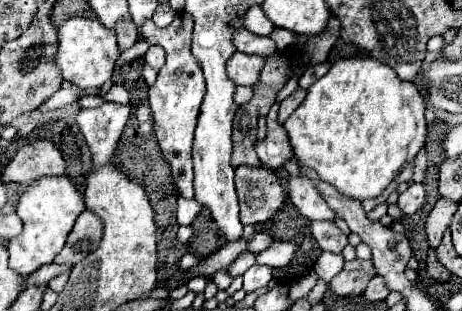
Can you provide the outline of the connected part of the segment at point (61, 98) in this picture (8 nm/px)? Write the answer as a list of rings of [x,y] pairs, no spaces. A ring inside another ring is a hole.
[[[70,87],[70,89],[60,89],[54,97],[50,97],[50,101],[46,101],[46,103],[42,103],[40,107],[38,107],[38,111],[40,113],[48,113],[48,111],[54,111],[54,109],[60,109],[60,107],[64,107],[64,105],[70,105],[72,101],[76,101],[78,99],[78,87]]]

